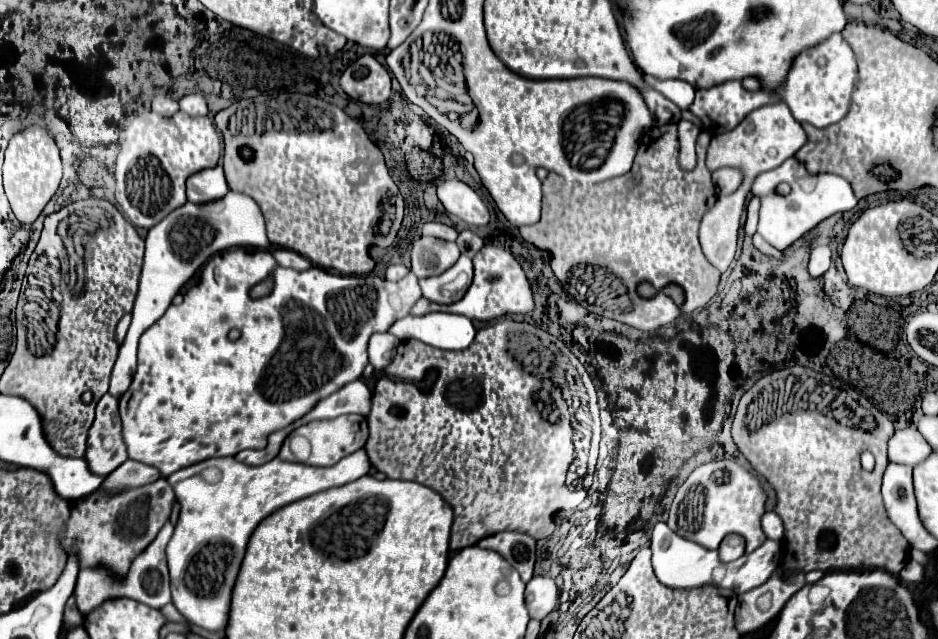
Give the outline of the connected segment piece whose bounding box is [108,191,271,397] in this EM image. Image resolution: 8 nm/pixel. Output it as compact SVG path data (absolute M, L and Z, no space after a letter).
M229 191L223 199L211 203L203 203L203 205L185 203L183 207L171 211L161 223L149 229L145 245L147 249L145 249L145 261L139 281L139 293L133 307L133 321L119 349L119 357L110 378L108 392L116 397L123 395L131 385L137 367L139 337L167 311L171 299L209 257L213 257L221 249L225 251L231 247L271 249L271 241L267 239L265 219L259 205L251 197L237 191Z

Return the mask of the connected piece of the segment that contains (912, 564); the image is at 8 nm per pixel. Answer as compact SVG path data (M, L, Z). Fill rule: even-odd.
M909 561L903 571L899 573L899 577L905 581L905 583L917 583L919 581L919 563L917 561Z

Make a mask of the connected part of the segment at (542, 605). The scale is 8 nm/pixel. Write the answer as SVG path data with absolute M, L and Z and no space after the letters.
M547 575L533 577L527 583L525 603L533 619L543 619L547 613L551 613L557 607L557 599L559 599L559 589L551 577Z

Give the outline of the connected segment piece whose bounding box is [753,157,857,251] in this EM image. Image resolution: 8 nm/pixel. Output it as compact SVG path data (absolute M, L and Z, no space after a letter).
M789 157L777 169L761 173L753 183L753 191L775 191L775 185L779 185L783 181L791 185L791 193L785 197L779 197L775 193L763 195L761 197L761 213L759 213L759 227L757 227L757 233L779 251L787 249L793 241L797 241L801 235L811 231L823 219L831 217L835 213L849 211L857 205L857 197L853 195L849 181L845 181L841 175L835 175L835 173L811 175L805 169L805 165L795 157Z

